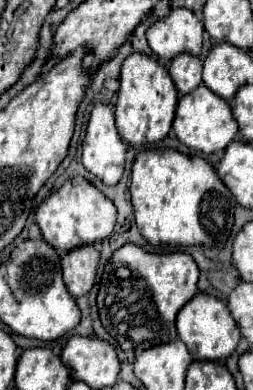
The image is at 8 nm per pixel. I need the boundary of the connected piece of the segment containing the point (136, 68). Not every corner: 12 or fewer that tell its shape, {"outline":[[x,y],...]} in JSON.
{"outline":[[142,53],[122,63],[116,109],[128,145],[164,141],[178,89]]}

